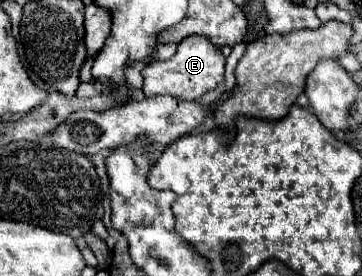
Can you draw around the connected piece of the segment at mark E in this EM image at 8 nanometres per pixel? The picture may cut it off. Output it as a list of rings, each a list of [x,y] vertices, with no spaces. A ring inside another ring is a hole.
[[[191,35],[179,43],[177,53],[167,61],[153,61],[143,69],[143,93],[145,97],[151,95],[179,95],[185,99],[199,99],[207,91],[213,91],[225,77],[225,57],[221,55],[221,49],[217,49],[213,43],[207,43],[207,39],[199,39],[199,35]]]

